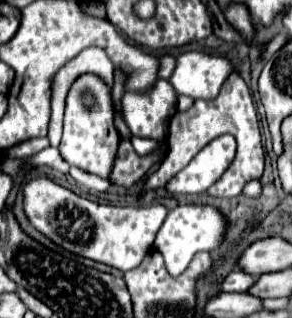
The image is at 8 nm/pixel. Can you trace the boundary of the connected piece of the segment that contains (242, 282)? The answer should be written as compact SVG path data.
M233 271L221 283L221 291L249 291L257 283L257 277L245 275L245 271Z

